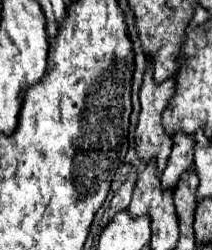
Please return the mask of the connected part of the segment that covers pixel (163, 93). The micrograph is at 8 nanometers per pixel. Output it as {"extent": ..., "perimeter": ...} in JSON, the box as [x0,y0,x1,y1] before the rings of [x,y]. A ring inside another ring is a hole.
{"extent":[135,65,175,173],"perimeter":[[[149,65],[143,77],[143,87],[139,91],[141,113],[135,131],[135,145],[143,163],[147,163],[149,159],[157,159],[159,173],[167,167],[167,159],[171,155],[173,145],[171,135],[165,131],[161,123],[161,113],[167,107],[173,93],[175,93],[175,77],[155,83],[153,65]]]}

